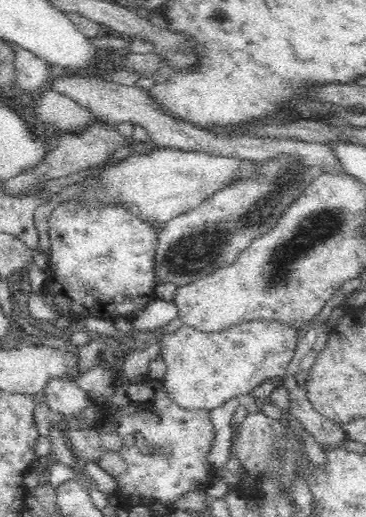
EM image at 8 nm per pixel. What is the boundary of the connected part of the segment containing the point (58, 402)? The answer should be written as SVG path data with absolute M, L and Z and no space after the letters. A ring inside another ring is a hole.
M51 378L44 393L45 402L51 411L63 414L64 418L75 418L90 401L93 402L84 389L65 378Z

